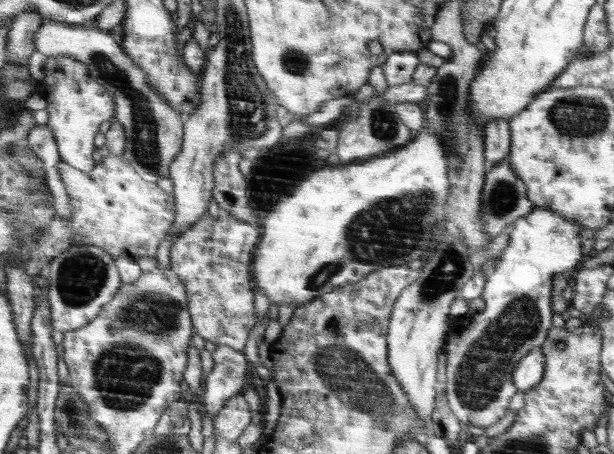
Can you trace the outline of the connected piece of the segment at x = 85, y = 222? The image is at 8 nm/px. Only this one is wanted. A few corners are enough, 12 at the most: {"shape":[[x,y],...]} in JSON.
{"shape":[[122,154],[60,162],[72,212],[25,265],[31,280],[73,246],[156,256],[172,194]]}

